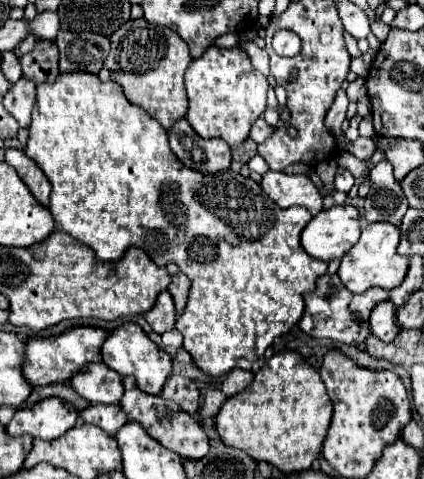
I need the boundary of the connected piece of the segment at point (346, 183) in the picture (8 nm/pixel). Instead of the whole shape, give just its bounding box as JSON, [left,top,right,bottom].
[334,167,354,193]

